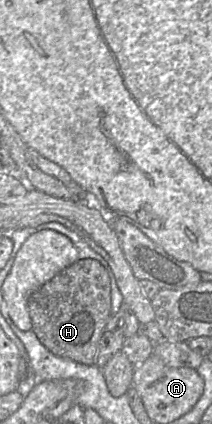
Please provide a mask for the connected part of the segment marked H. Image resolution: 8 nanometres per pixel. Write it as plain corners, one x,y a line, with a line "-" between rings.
79,259
43,284
28,299
32,331
54,355
95,365
97,346
111,314
111,284
107,270
95,259

